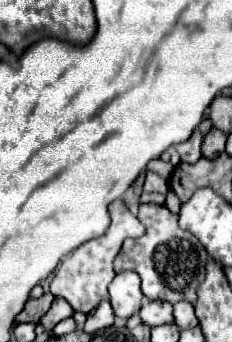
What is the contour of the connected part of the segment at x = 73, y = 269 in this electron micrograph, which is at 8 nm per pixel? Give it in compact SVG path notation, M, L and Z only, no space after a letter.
M121 200L109 204L109 214L111 214L109 230L101 238L81 244L69 258L65 258L59 264L55 278L51 280L51 294L65 298L73 306L75 312L89 314L103 298L107 298L107 286L115 276L113 260L119 254L123 240L125 238L139 238L145 234L145 226L141 226L137 216L133 216Z

